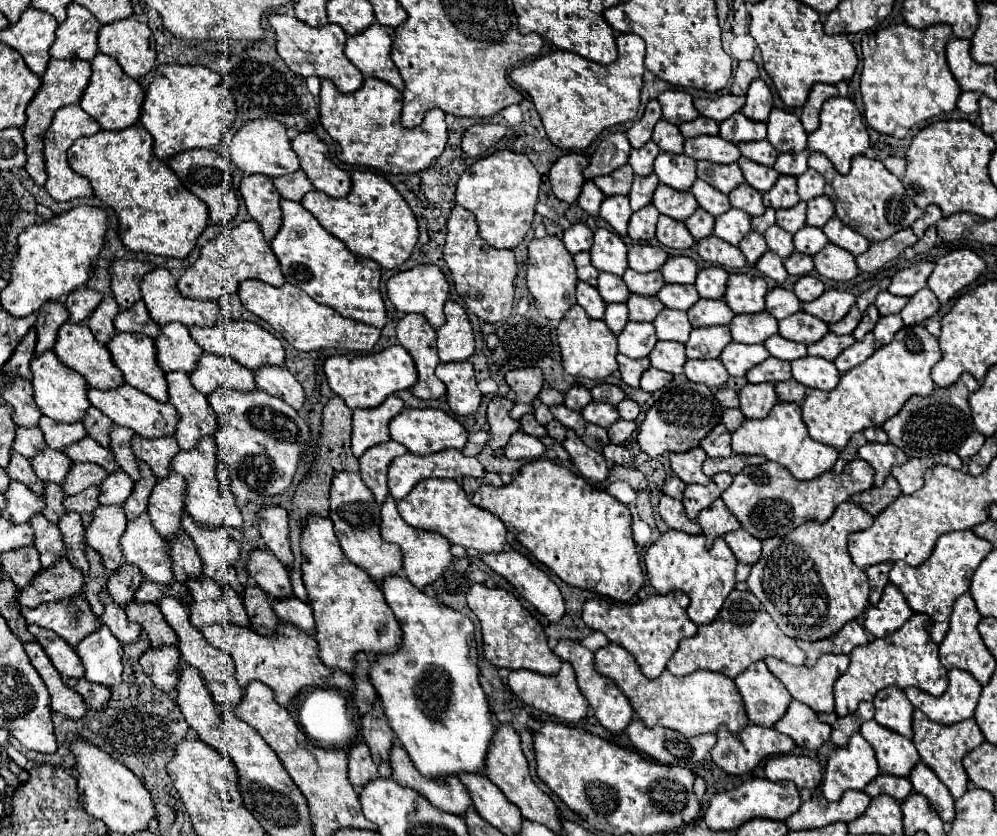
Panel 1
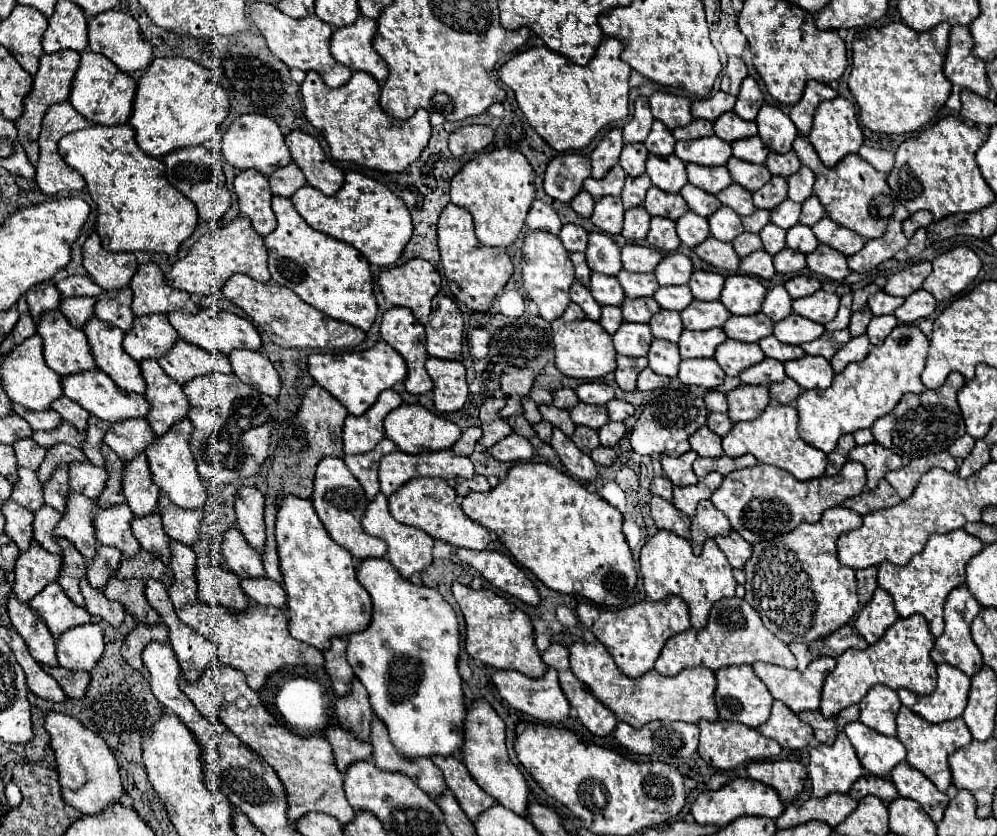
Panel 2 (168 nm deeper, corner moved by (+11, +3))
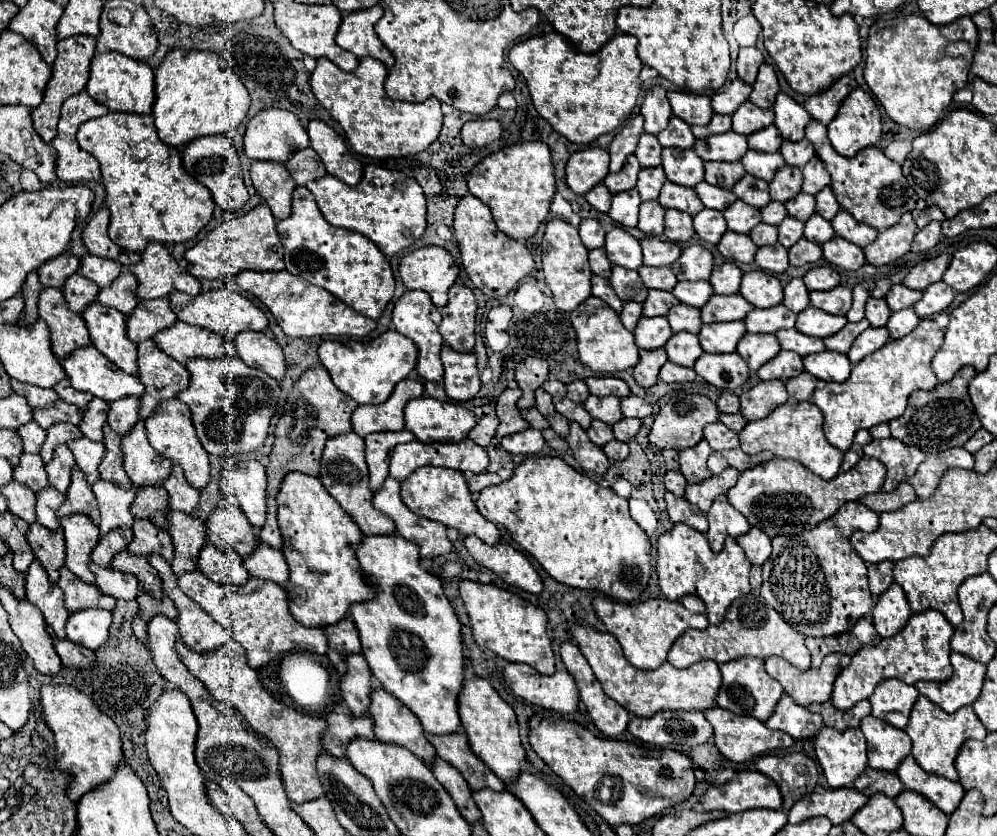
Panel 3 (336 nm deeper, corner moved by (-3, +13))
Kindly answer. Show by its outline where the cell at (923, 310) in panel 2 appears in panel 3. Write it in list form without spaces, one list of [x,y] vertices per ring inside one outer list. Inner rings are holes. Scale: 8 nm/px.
[[[938,281],[938,283],[924,289],[924,297],[914,305],[914,311],[918,313],[920,319],[924,319],[924,317],[930,317],[938,311],[944,311],[952,303],[952,299],[954,299],[952,287]]]

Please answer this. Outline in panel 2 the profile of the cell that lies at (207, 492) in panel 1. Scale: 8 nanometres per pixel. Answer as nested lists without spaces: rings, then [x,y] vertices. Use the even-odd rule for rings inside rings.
[[[180,419],[164,435],[156,437],[154,443],[150,443],[144,449],[144,453],[148,457],[152,479],[160,487],[160,491],[164,491],[170,497],[170,501],[174,501],[178,507],[200,509],[206,503],[206,487],[200,483],[198,473],[196,473],[196,465],[194,465],[192,451],[190,451],[190,445],[188,445],[190,433],[192,433],[190,421]]]

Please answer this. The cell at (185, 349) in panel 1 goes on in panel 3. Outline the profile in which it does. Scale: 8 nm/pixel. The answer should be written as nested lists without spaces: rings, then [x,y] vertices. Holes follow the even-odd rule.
[[[166,297],[140,301],[132,315],[128,315],[128,337],[134,343],[152,339],[158,331],[172,327],[178,321],[176,313],[170,309],[170,301]]]

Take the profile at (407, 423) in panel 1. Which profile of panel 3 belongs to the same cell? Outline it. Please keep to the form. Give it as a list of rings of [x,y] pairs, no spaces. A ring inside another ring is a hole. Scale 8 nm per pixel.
[[[432,397],[408,401],[404,421],[418,441],[462,441],[476,425],[476,417],[462,405]]]

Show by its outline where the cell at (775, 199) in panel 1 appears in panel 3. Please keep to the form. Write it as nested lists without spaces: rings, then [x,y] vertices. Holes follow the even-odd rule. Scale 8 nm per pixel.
[[[786,165],[772,179],[772,183],[770,183],[770,197],[772,197],[772,201],[786,203],[796,193],[800,193],[800,187],[802,187],[802,171],[792,167],[792,165]]]

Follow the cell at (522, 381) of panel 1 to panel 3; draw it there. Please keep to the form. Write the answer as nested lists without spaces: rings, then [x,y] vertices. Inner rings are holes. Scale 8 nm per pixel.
[[[526,357],[516,365],[516,381],[522,389],[522,399],[518,401],[520,409],[534,407],[534,391],[548,379],[548,363],[540,357]]]

